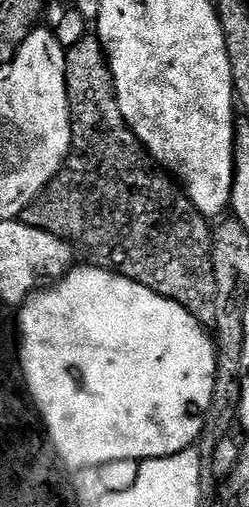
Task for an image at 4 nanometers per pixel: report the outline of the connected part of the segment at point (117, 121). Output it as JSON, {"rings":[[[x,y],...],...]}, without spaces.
{"rings":[[[99,36],[83,37],[66,52],[68,106],[72,112],[72,151],[57,177],[24,208],[22,220],[30,227],[54,235],[59,241],[71,243],[79,252],[81,249],[92,260],[89,262],[93,266],[120,273],[172,301],[187,302],[188,292],[200,281],[198,274],[188,272],[203,261],[205,264],[210,257],[212,233],[209,222],[192,206],[181,186],[169,174],[157,168],[122,119],[116,102],[112,70],[108,68]]]}

